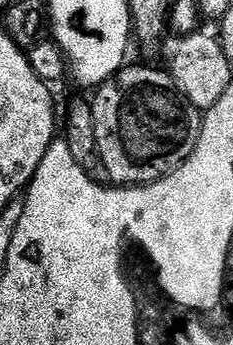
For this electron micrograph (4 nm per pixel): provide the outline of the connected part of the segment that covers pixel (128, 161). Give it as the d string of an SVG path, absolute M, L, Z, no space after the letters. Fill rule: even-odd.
M126 66L96 89L92 97L97 152L117 186L144 186L162 180L195 150L202 113L177 89L168 71Z

